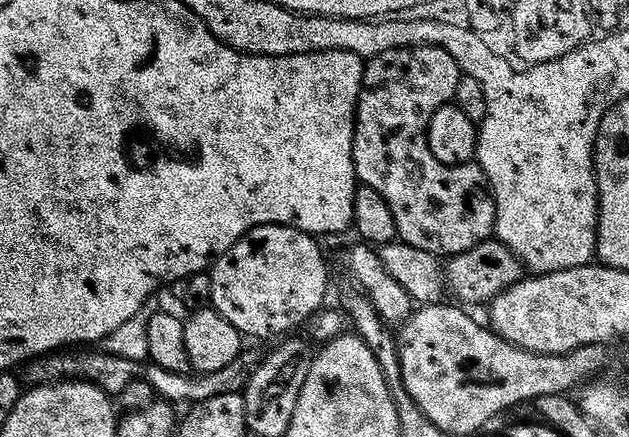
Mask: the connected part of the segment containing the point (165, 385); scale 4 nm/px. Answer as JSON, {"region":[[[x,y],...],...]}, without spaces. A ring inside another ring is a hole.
{"region":[[[102,350],[96,352],[88,352],[78,356],[66,356],[54,354],[46,356],[42,359],[35,359],[30,365],[30,369],[25,381],[30,382],[29,385],[55,385],[61,381],[84,381],[92,382],[98,387],[113,396],[120,396],[130,383],[143,378],[144,381],[151,384],[152,389],[157,394],[159,399],[170,404],[179,406],[178,404],[195,404],[197,402],[205,402],[213,399],[214,396],[224,396],[243,393],[247,389],[248,382],[252,378],[254,369],[253,362],[251,363],[246,356],[241,356],[238,360],[224,368],[219,372],[214,372],[205,375],[185,375],[167,372],[161,366],[145,365],[124,358],[116,357],[107,354]],[[66,356],[66,357],[64,357]],[[64,357],[64,358],[62,358]],[[144,369],[145,372],[144,372]]]}

